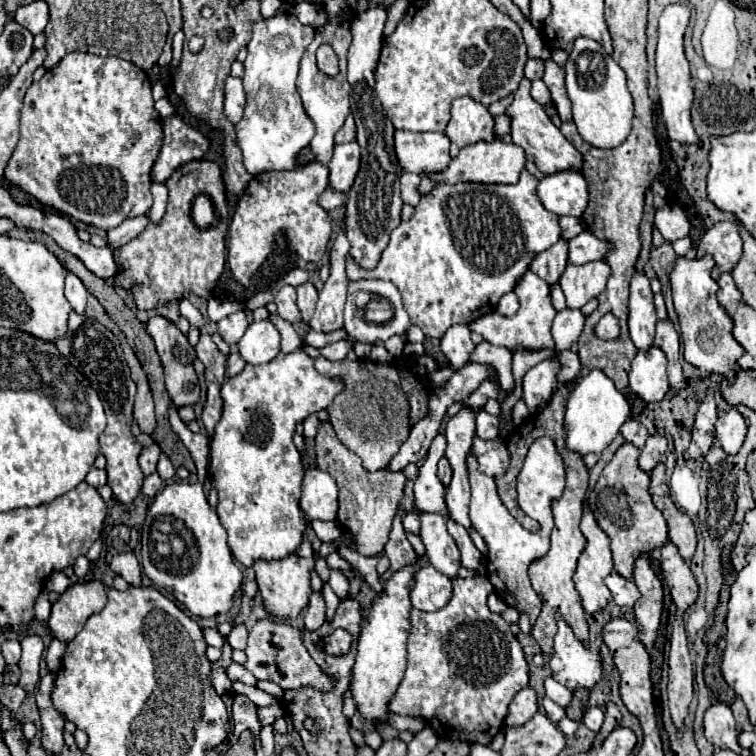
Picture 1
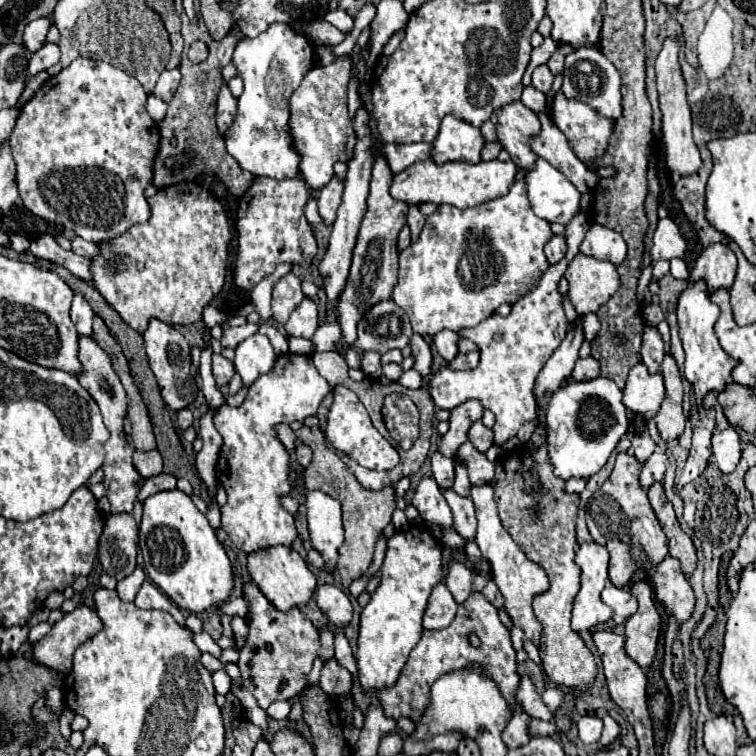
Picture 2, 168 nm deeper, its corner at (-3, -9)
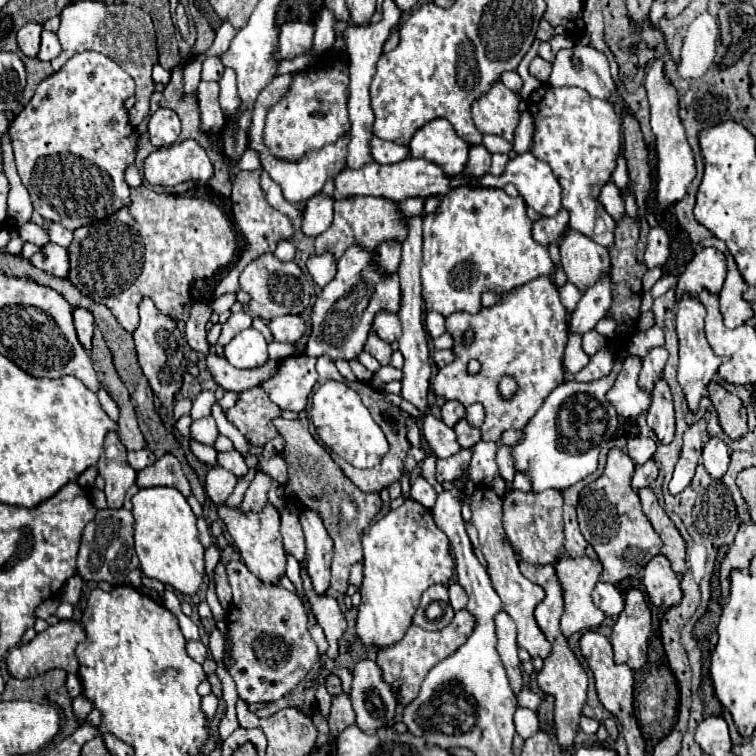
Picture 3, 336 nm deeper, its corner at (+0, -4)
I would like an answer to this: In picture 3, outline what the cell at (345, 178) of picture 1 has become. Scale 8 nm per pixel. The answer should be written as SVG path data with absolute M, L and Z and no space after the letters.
M316 194L312 200L308 200L304 212L302 212L302 232L310 238L316 238L332 224L332 198L324 198Z

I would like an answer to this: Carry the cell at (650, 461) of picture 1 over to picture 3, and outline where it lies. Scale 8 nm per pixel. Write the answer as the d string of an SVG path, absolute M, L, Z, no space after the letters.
M648 460L646 464L636 466L636 472L632 476L632 488L640 490L640 488L646 488L646 486L652 486L656 476L658 476L658 466L656 466L654 460Z

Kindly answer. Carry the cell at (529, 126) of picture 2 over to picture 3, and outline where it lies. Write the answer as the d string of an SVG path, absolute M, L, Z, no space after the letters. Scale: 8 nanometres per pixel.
M496 82L486 94L472 104L472 118L482 134L496 134L504 140L514 140L514 130L520 120L518 94Z

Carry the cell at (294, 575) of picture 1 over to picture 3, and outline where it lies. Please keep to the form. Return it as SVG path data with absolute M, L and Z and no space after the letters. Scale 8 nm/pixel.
M224 502L216 504L218 518L224 522L226 532L232 536L244 564L252 574L256 574L266 584L274 584L286 570L286 554L282 548L282 536L280 536L280 514L276 508L268 502L260 512L242 512L238 508L228 508Z

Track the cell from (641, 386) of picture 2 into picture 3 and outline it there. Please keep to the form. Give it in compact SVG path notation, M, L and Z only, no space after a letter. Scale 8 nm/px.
M628 356L620 374L616 376L614 386L606 394L608 402L616 408L618 416L634 418L648 410L650 394L638 388L640 366L642 366L642 360L638 356Z

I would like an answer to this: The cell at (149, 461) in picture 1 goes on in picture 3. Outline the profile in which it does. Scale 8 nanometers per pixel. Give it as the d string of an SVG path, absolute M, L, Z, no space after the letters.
M142 448L142 450L136 450L136 452L128 452L128 464L136 472L140 472L142 468L146 468L146 466L150 466L154 462L156 462L156 456L148 448Z

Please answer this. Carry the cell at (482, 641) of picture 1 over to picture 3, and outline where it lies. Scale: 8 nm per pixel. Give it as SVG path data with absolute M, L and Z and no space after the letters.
M460 610L456 612L454 620L438 630L438 632L428 632L428 630L422 630L420 626L414 626L410 624L406 634L390 644L390 646L382 646L378 656L376 656L376 662L380 664L382 672L384 672L384 680L392 686L392 690L396 692L396 698L398 702L402 704L408 704L408 700L412 700L412 696L416 696L416 692L420 690L420 684L424 680L424 676L444 658L448 658L452 652L456 652L466 640L468 636L472 634L472 628L474 628L474 620L472 620L472 614L468 610Z

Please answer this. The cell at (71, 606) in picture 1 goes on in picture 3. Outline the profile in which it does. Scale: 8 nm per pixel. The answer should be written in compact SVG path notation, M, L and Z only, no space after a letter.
M74 620L58 622L56 626L50 626L48 630L38 634L32 642L12 648L6 656L6 670L10 676L14 676L18 680L34 678L34 676L40 676L54 668L62 668L66 672L78 672L78 658L76 658L74 650L82 640L84 640L84 628L80 622L74 622Z

